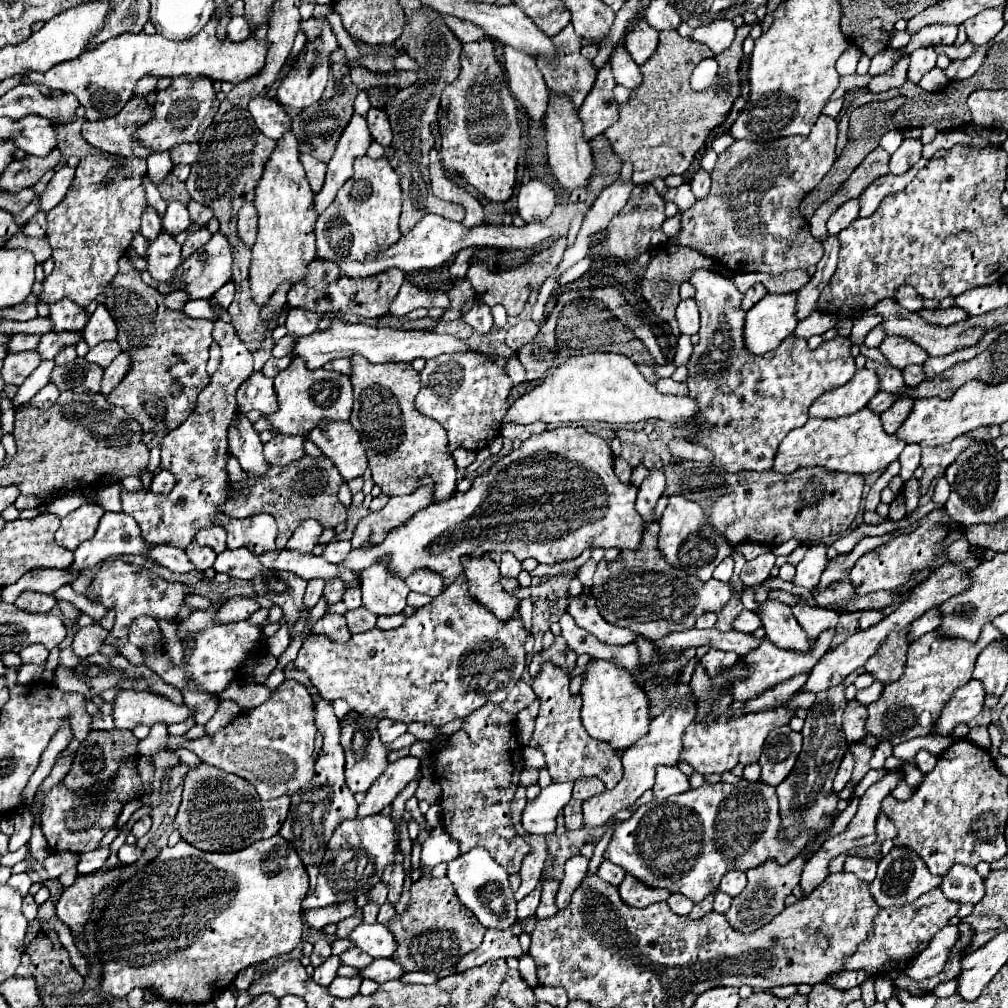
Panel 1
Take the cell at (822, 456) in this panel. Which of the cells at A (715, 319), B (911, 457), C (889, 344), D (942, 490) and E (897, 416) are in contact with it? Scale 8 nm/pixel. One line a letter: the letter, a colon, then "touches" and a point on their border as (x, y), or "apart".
A: touches (783, 439)
B: touches (901, 452)
C: apart
D: apart
E: touches (883, 427)

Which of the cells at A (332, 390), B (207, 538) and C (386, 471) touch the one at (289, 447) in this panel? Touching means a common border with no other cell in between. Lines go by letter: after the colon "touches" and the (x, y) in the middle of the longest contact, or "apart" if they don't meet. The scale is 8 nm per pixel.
A: touches (293, 435)
B: apart
C: apart

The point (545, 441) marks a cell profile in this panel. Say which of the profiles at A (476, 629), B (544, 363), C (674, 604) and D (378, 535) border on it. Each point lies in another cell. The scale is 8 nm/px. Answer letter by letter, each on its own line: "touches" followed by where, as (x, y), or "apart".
A: touches (454, 579)
B: apart
C: touches (640, 541)
D: touches (393, 527)

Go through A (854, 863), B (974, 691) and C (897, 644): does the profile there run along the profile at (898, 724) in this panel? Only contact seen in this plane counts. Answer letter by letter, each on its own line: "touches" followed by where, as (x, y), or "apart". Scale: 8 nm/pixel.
A: apart
B: touches (951, 697)
C: touches (903, 666)

